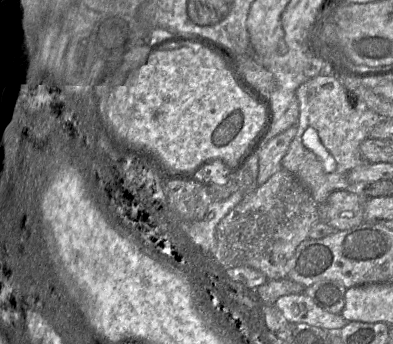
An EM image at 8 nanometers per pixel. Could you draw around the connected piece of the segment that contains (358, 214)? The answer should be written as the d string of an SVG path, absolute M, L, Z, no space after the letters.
M333 191L324 204L319 204L319 218L337 231L351 228L367 217L367 199L360 191Z

